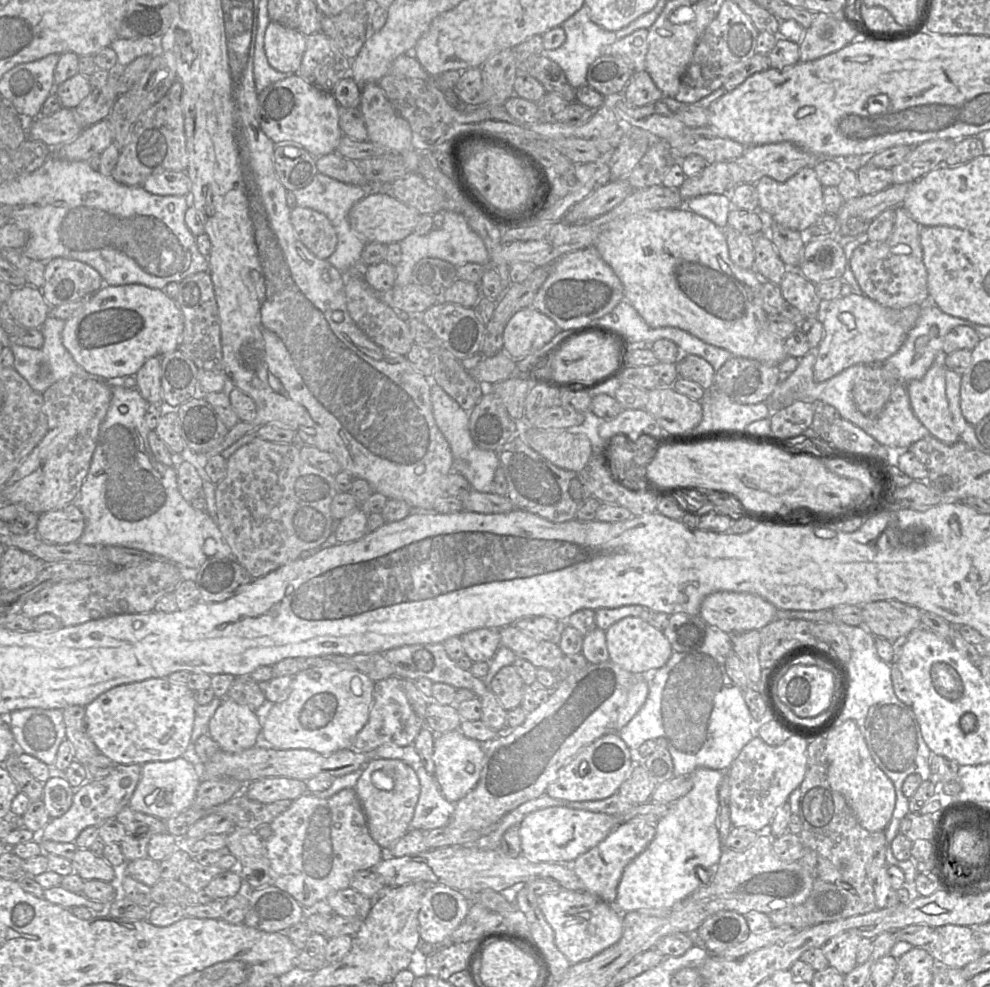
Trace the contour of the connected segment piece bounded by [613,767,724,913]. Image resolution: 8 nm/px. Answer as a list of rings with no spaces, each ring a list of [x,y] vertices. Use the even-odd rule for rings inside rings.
[[[698,768],[692,774],[693,787],[673,804],[668,813],[655,825],[656,833],[647,848],[635,857],[624,869],[617,887],[614,906],[627,913],[641,909],[667,909],[686,898],[704,884],[696,873],[697,867],[717,870],[723,846],[718,831],[719,786],[724,771]]]

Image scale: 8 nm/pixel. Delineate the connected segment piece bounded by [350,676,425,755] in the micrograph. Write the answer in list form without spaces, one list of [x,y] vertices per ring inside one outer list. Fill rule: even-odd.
[[[391,676],[375,682],[373,703],[369,712],[368,721],[355,736],[350,750],[371,755],[379,746],[386,743],[406,747],[413,743],[424,726],[424,721],[416,715],[407,699],[403,689],[402,678]]]

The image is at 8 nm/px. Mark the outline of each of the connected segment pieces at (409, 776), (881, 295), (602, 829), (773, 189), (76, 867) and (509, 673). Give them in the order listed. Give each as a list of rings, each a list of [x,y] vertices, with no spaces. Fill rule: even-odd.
[[[370,758],[354,787],[373,840],[388,851],[409,830],[420,793],[415,771],[398,759]]]
[[[899,205],[895,207],[895,223],[890,236],[883,242],[867,241],[855,249],[851,268],[865,296],[892,309],[904,309],[929,302],[920,227],[905,208]]]
[[[551,806],[526,815],[519,826],[521,853],[532,861],[571,864],[581,854],[604,840],[617,826],[618,818],[606,813]]]
[[[814,167],[799,170],[786,182],[764,176],[756,183],[759,197],[758,211],[769,220],[793,230],[806,233],[821,216],[826,213],[823,200],[824,186],[821,184]]]
[[[77,849],[71,863],[74,873],[84,881],[112,882],[117,876],[117,868],[110,865],[103,856],[95,856],[89,849]]]
[[[513,665],[504,666],[495,675],[489,689],[494,693],[501,706],[509,711],[520,706],[524,683]]]

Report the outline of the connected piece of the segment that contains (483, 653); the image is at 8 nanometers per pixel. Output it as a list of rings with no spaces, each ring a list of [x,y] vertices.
[[[481,628],[462,635],[465,655],[473,663],[489,662],[501,646],[500,629]]]

